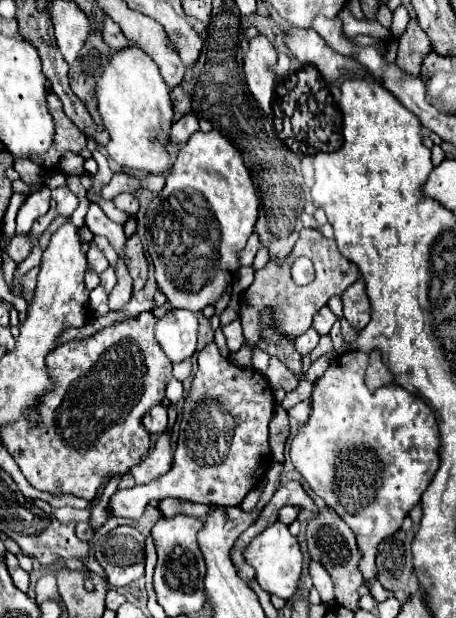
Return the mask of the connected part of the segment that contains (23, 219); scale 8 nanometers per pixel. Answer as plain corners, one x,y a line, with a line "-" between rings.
40,191
34,193
26,199
26,203
20,207
18,211
18,219
16,219
16,233
24,235
30,231
32,223
44,215
50,209
50,193
48,191

